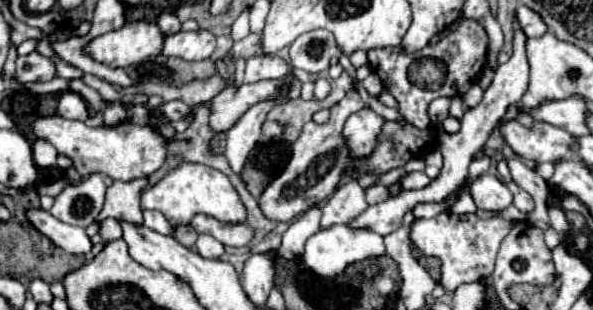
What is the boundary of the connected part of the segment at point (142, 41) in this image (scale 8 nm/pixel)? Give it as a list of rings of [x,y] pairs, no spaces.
[[[133,20],[119,30],[111,30],[93,38],[85,46],[85,54],[111,68],[127,68],[161,54],[163,34],[157,24],[147,20]]]

